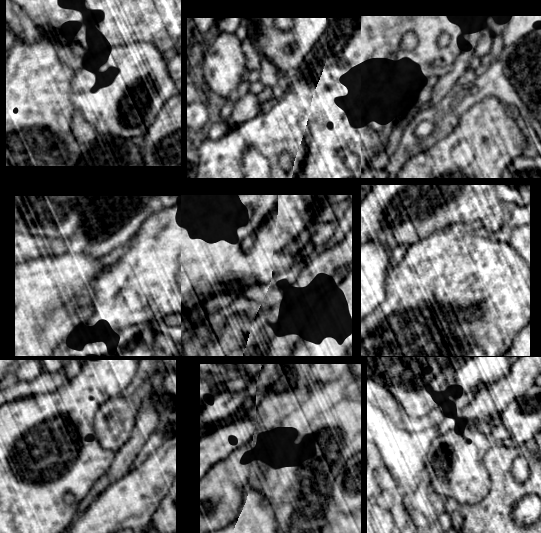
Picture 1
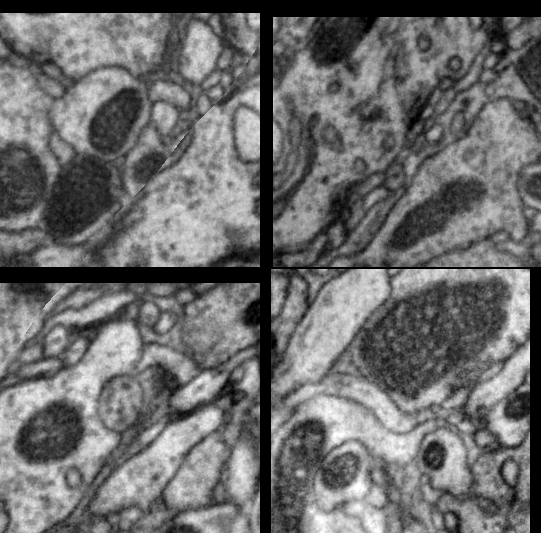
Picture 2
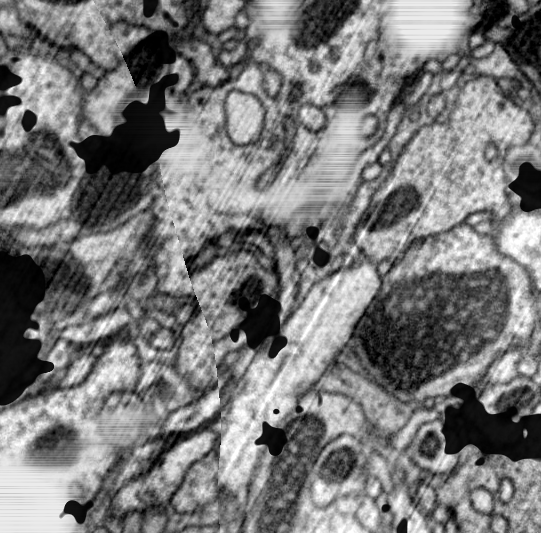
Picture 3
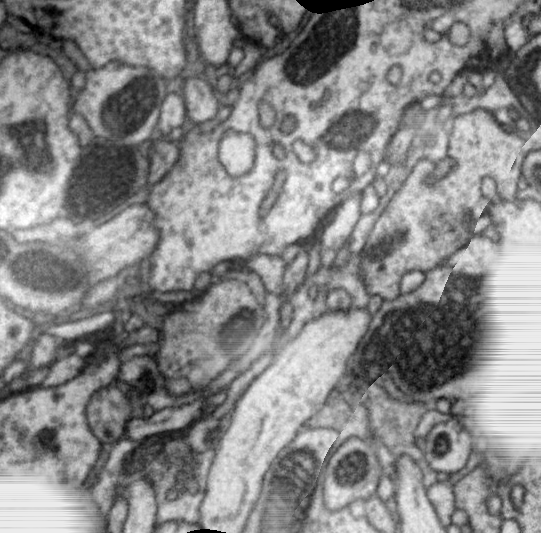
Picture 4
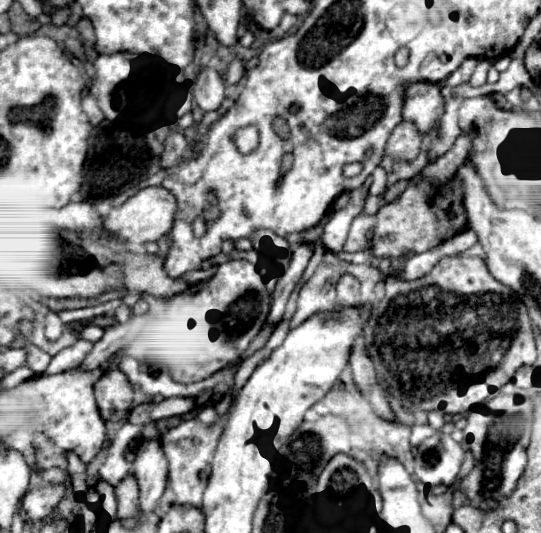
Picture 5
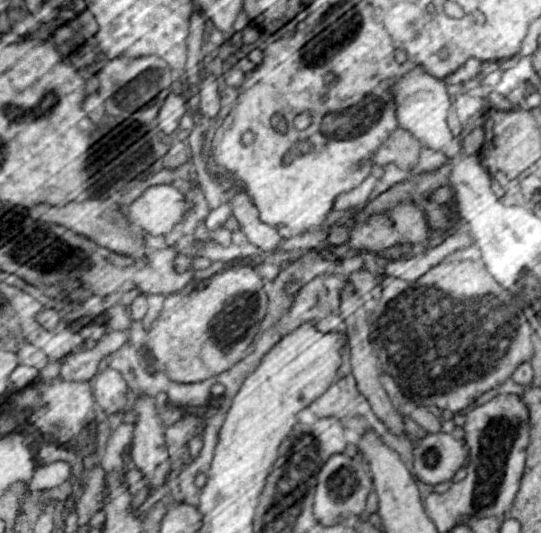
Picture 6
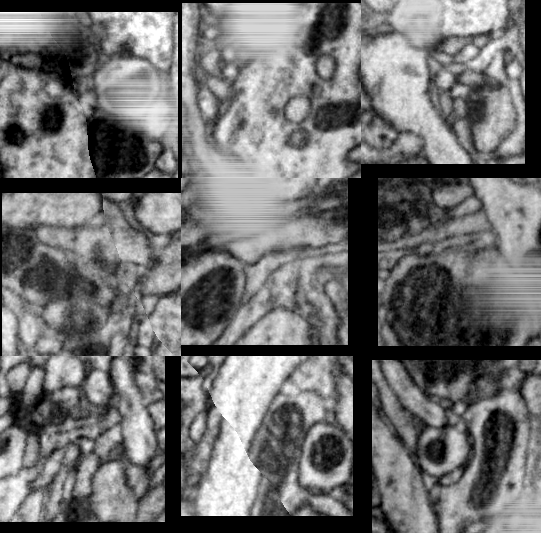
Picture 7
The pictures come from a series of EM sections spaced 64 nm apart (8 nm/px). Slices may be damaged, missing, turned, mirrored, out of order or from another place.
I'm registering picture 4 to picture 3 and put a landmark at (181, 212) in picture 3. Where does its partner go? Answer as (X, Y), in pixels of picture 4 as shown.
(176, 247)

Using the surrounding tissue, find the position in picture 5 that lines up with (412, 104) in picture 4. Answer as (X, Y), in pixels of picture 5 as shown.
(421, 88)

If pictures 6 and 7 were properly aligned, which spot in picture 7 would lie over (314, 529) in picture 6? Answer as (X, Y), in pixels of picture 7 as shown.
(300, 499)

